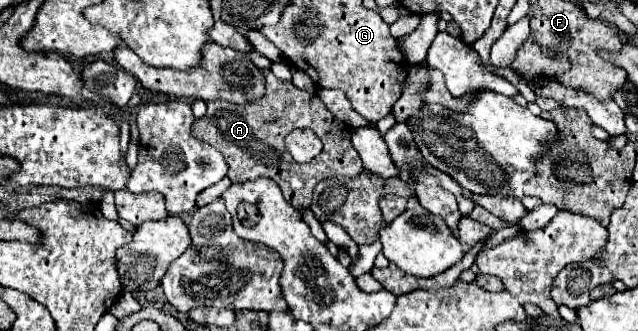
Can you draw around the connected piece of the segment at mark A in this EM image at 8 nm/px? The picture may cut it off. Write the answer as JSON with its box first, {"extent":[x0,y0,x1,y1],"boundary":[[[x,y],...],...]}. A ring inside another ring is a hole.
{"extent":[193,69,363,209],"boundary":[[[261,69],[263,77],[265,77],[265,95],[259,99],[259,101],[249,101],[247,105],[235,105],[231,101],[207,101],[207,113],[195,121],[193,125],[193,137],[199,139],[199,141],[205,141],[209,145],[213,145],[227,161],[229,165],[229,173],[227,177],[233,181],[233,183],[245,183],[249,179],[257,179],[257,177],[267,177],[271,181],[275,181],[285,197],[285,201],[291,205],[291,207],[301,207],[301,209],[307,209],[309,203],[311,203],[311,195],[313,195],[313,187],[327,179],[327,177],[333,177],[333,175],[347,175],[347,177],[357,177],[361,171],[363,171],[363,163],[359,161],[359,155],[357,151],[353,149],[351,145],[351,127],[345,125],[343,121],[339,121],[325,105],[323,101],[315,95],[315,93],[307,93],[307,91],[301,91],[297,89],[291,81],[281,81],[277,79],[269,69]],[[297,127],[309,127],[315,131],[315,135],[323,141],[323,151],[321,155],[318,155],[311,162],[305,163],[305,165],[299,165],[295,163],[293,159],[287,163],[287,157],[289,151],[285,149],[285,135],[291,133],[293,129]]]}

